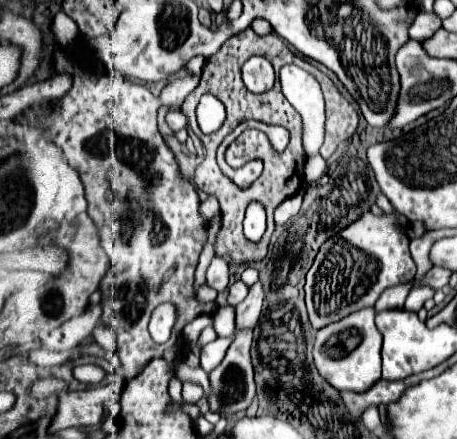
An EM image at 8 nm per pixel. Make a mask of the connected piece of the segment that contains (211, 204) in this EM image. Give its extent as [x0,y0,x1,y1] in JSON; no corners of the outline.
[202,195,218,221]

